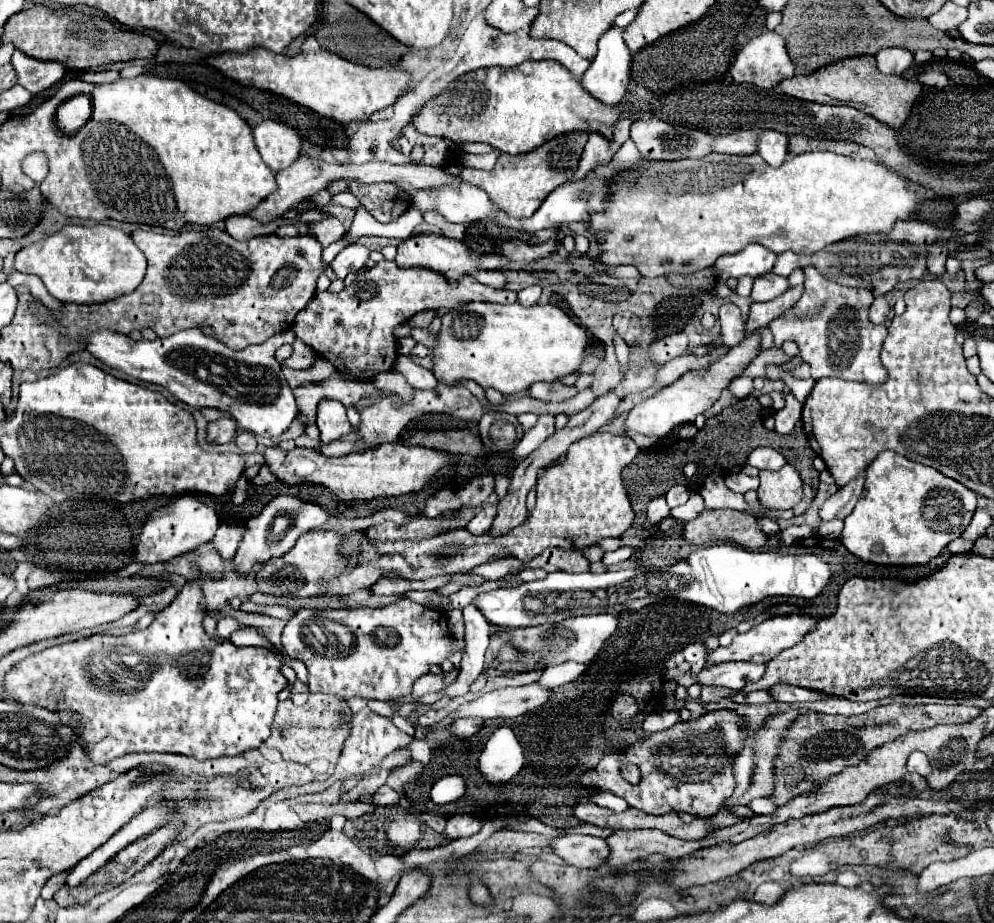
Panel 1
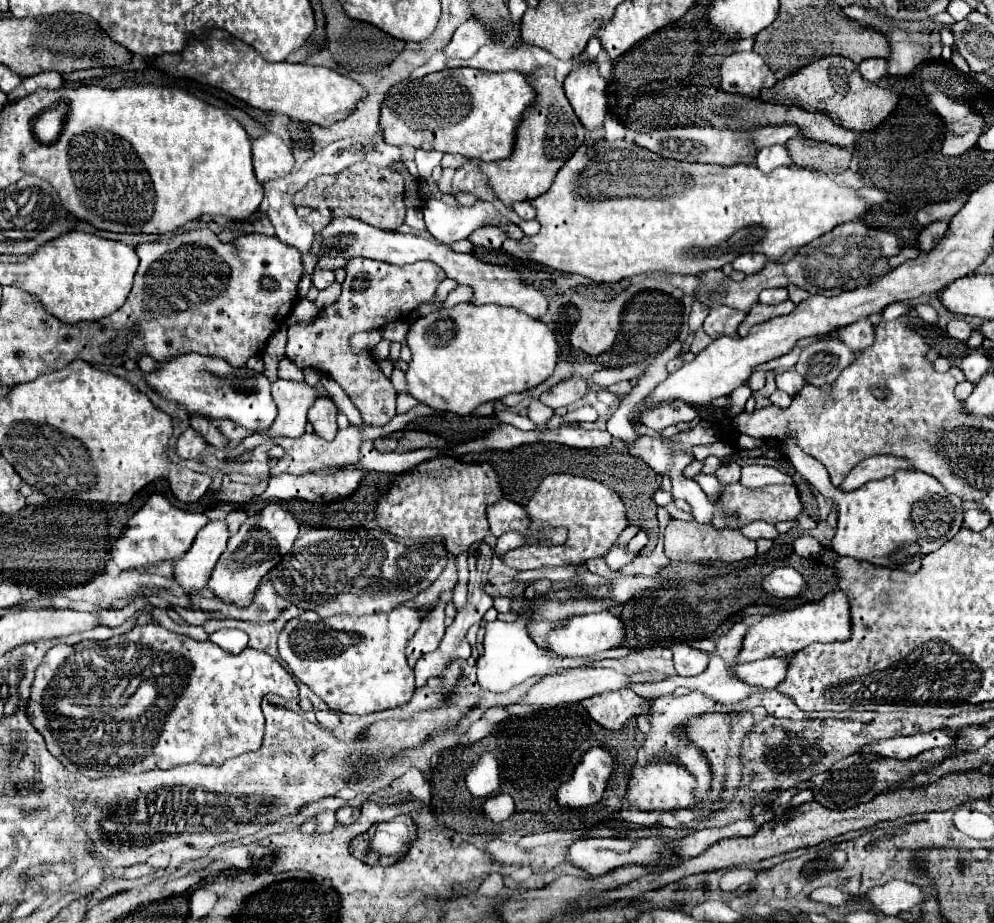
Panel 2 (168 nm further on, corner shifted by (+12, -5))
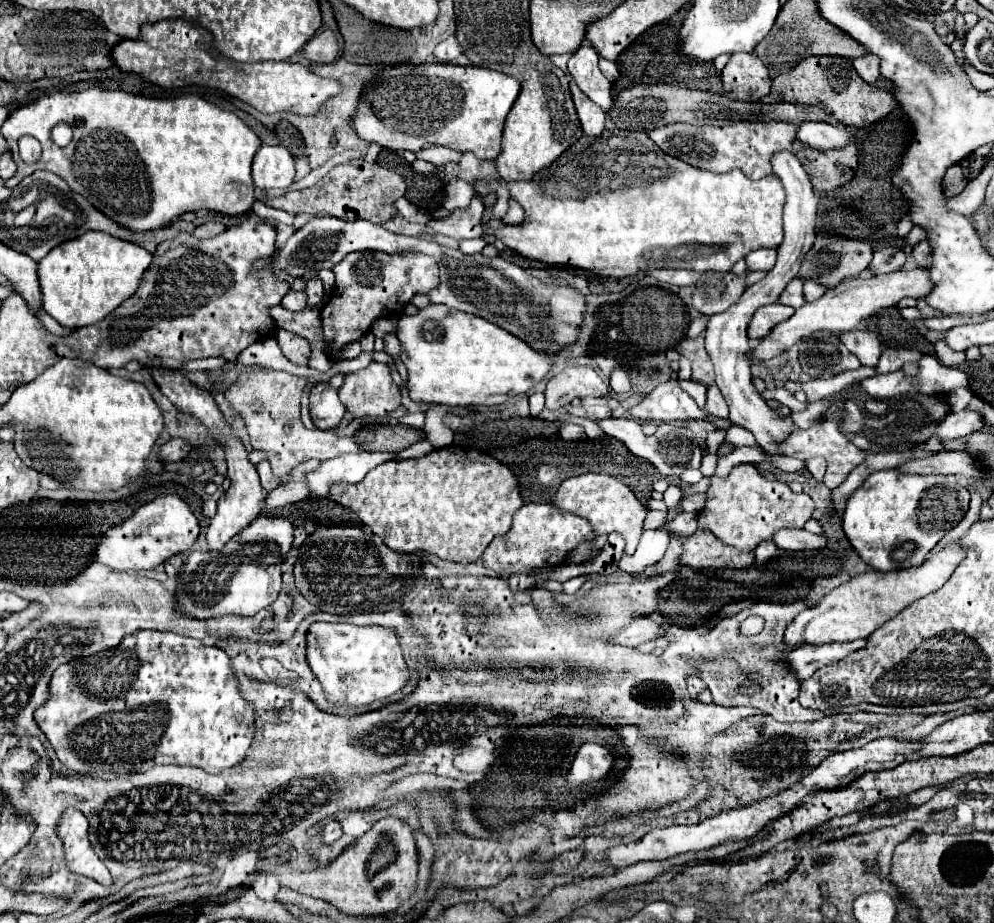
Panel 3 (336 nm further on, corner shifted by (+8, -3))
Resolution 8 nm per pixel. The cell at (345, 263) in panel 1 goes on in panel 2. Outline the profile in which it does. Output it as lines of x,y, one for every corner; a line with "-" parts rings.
315,269
315,271
311,273
311,283
313,283
313,287
319,289
319,291
327,289
333,281
335,281
335,273
333,273
333,271
327,271
327,269

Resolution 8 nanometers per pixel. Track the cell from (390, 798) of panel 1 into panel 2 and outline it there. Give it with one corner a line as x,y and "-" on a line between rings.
343,807
343,809
339,809
335,815
337,815
337,825
351,825
353,821
357,821
357,817
359,817
359,809
355,809
355,807

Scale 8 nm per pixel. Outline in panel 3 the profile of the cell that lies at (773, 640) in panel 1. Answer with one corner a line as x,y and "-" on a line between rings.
955,541
949,547
945,547
941,553
937,553
935,557
927,559
925,565
921,565
917,569
889,571
889,573
867,571
867,573
855,575
847,583
829,591
819,603
801,611
795,617
795,621
791,621
787,625
783,643
789,647
797,647
803,643
821,645
821,643
835,643
835,641
843,643
843,641
865,639
881,623
885,623
895,613
905,609
905,605
911,605
913,601
943,587
963,557
965,557
965,551
961,549
959,541

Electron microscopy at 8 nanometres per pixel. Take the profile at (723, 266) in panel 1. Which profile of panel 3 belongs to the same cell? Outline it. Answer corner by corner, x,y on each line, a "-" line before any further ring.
755,249
751,253
747,253
745,263
749,271
771,271
777,259
777,251
775,249

